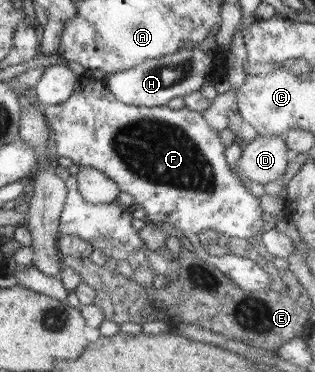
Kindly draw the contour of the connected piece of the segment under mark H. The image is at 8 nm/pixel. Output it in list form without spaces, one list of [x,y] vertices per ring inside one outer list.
[[[184,48],[160,58],[143,60],[134,68],[106,75],[104,81],[120,102],[135,107],[155,107],[167,105],[172,98],[200,90],[200,86],[210,80],[212,70],[213,56],[201,49]]]

